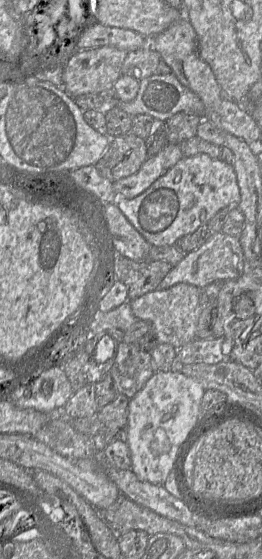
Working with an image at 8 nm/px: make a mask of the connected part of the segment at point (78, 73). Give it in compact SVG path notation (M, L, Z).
M111 46L75 51L63 72L64 90L73 97L86 93L111 94L122 75L127 54Z

